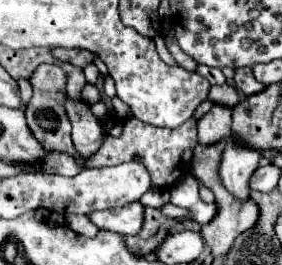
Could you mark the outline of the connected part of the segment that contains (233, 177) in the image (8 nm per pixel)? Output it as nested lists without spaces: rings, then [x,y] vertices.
[[[229,138],[223,160],[221,160],[221,180],[223,186],[237,198],[237,200],[249,200],[249,178],[253,176],[253,170],[259,168],[261,154],[251,148],[237,146],[233,138]]]

